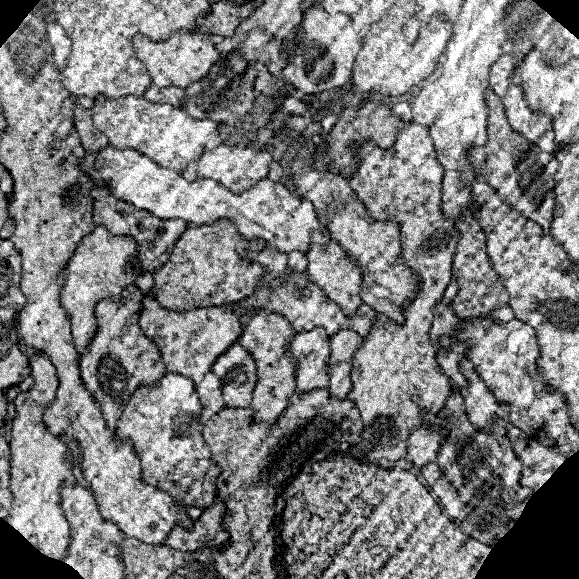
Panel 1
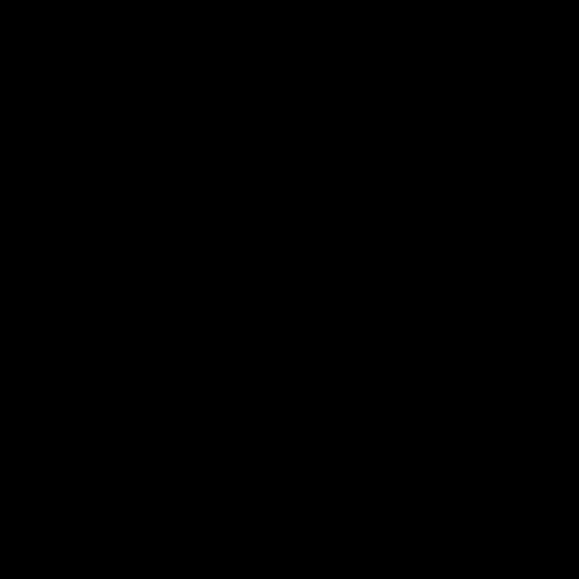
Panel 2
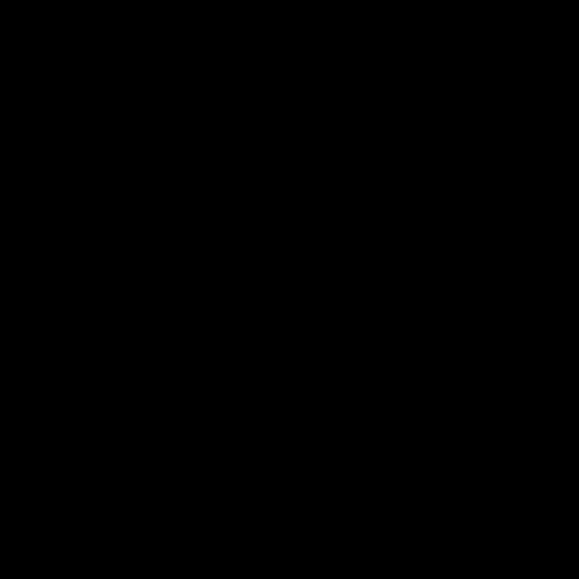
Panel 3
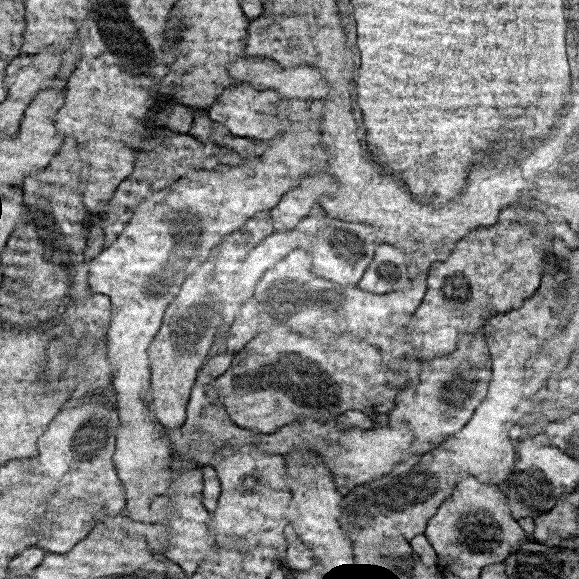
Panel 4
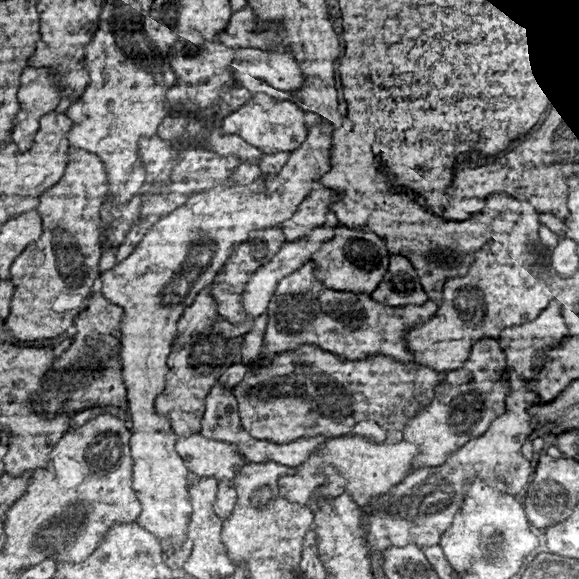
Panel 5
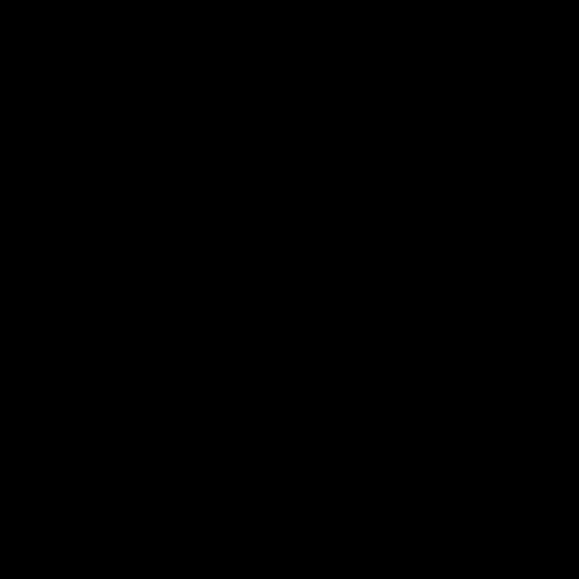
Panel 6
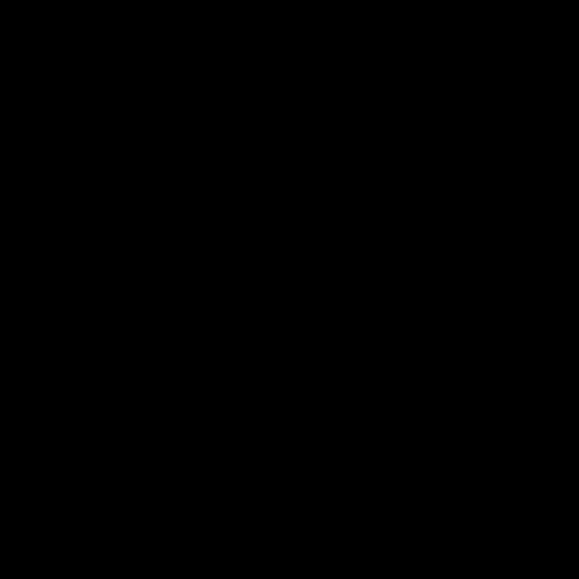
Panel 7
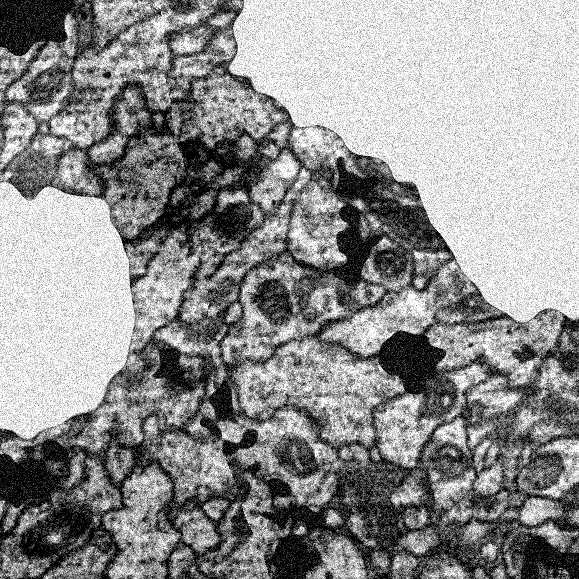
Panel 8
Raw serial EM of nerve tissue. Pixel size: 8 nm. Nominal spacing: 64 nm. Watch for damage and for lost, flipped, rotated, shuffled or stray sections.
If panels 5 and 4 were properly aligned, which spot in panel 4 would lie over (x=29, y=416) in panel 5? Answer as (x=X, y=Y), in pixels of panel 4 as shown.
(x=14, y=405)

